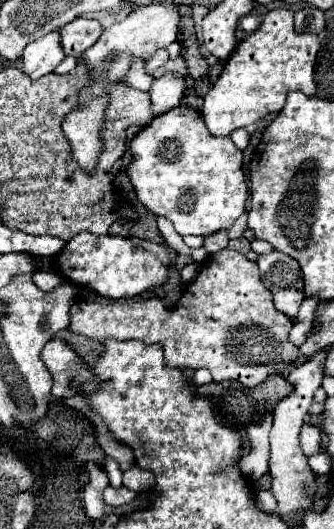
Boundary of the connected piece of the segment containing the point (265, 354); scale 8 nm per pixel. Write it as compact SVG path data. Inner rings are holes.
M222 249L200 265L198 277L184 289L174 309L166 309L158 297L108 305L76 301L68 329L98 341L114 337L140 339L146 345L160 343L170 367L204 367L212 371L214 381L236 379L246 387L264 383L270 373L282 373L300 355L298 347L288 343L292 321L274 307L270 291L260 281L258 265L232 249Z

